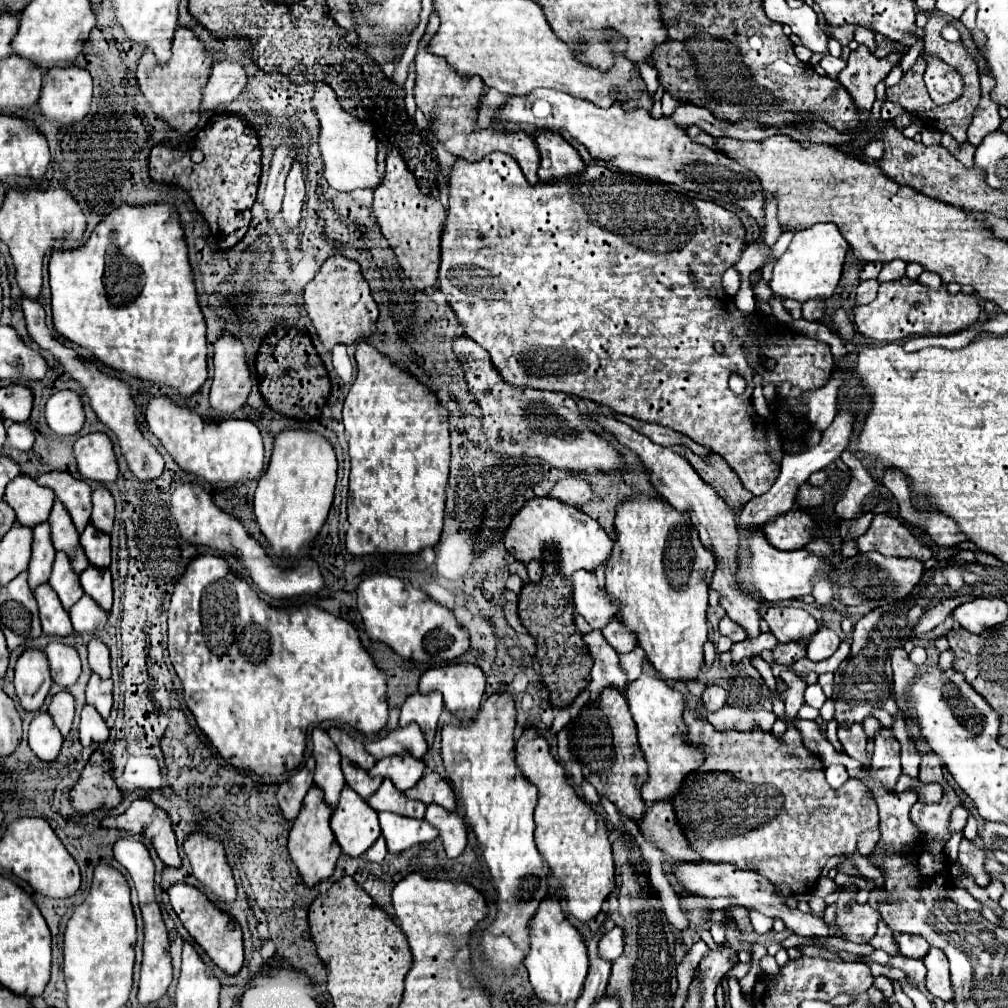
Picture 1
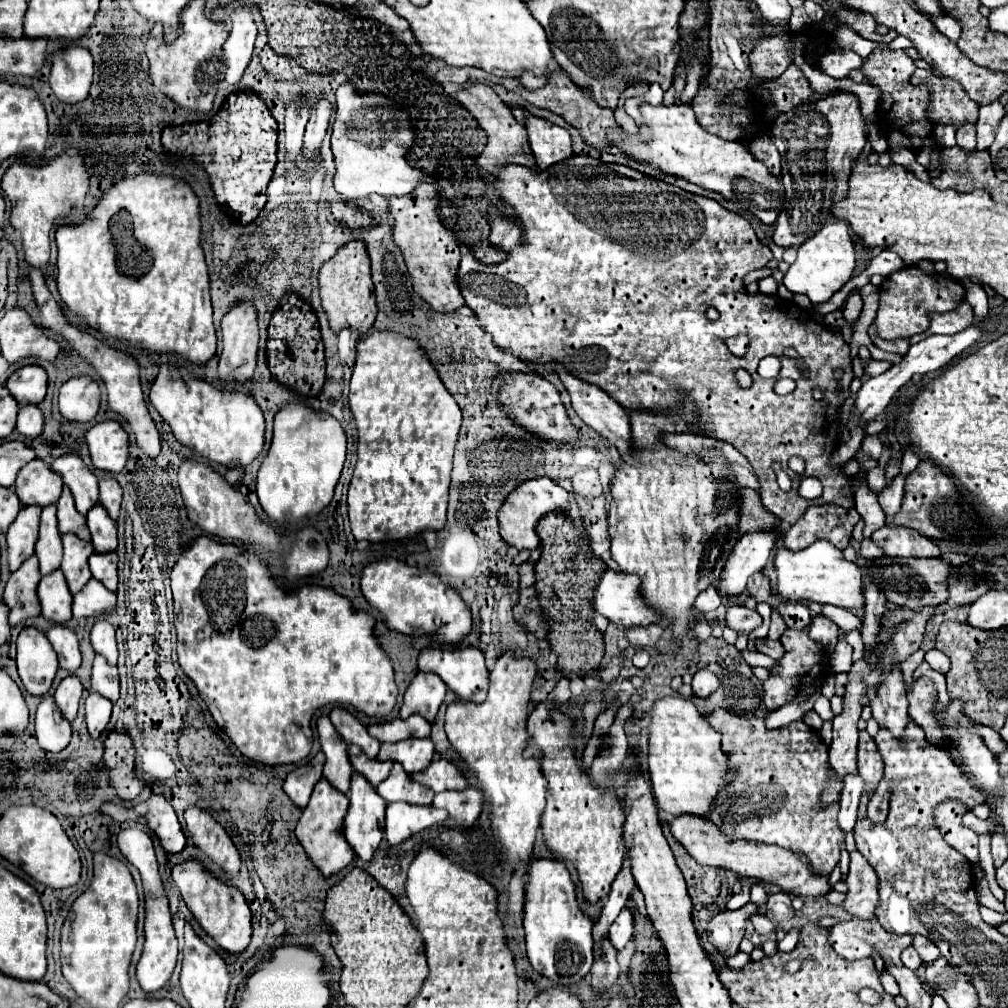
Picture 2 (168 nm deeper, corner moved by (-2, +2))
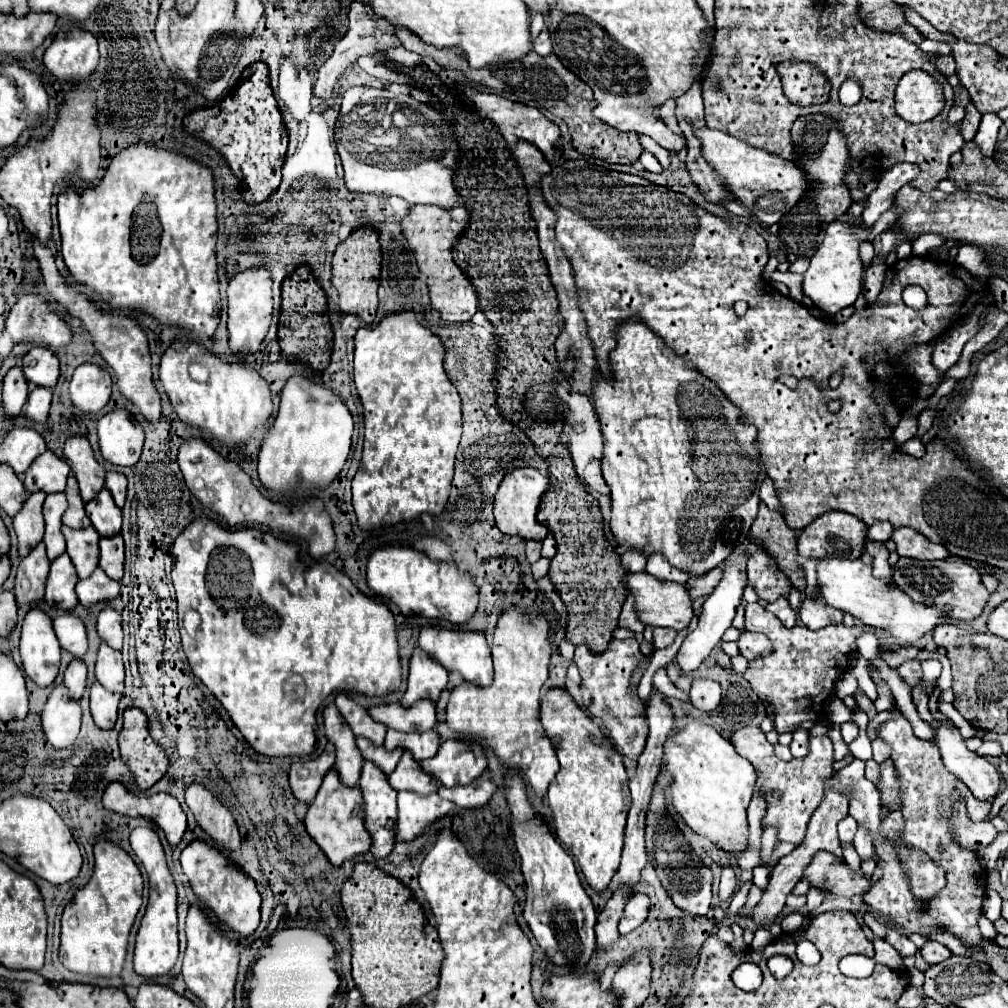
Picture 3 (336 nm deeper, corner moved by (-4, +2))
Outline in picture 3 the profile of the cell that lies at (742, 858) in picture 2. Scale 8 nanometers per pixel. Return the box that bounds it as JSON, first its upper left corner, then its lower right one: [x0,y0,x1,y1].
[804,851,872,895]

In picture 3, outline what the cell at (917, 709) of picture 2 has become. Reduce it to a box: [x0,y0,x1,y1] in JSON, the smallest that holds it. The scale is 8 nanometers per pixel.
[936,721,1000,799]

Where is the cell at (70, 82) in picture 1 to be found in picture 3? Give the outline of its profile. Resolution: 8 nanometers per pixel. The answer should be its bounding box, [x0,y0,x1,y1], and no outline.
[44,27,98,83]

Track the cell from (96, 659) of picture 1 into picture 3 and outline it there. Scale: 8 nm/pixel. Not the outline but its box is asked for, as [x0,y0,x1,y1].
[98,605,122,649]

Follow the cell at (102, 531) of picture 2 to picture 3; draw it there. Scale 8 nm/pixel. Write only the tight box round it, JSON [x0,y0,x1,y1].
[86,487,122,537]

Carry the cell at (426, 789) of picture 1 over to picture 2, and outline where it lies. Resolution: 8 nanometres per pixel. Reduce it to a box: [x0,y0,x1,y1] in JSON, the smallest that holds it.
[412,759,468,793]

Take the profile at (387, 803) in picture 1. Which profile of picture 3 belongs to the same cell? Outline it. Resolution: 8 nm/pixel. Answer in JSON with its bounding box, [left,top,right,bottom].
[388,751,440,795]

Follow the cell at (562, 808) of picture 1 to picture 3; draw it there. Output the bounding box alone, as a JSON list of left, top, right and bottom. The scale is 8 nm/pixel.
[542,689,630,891]

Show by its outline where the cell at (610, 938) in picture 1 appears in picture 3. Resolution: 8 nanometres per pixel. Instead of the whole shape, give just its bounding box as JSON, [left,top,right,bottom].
[618,893,650,935]

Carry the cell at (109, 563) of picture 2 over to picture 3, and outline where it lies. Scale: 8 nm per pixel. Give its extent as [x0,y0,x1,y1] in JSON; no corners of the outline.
[100,535,124,581]

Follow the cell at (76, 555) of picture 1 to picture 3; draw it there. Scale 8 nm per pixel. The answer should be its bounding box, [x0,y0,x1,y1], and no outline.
[62,475,90,529]

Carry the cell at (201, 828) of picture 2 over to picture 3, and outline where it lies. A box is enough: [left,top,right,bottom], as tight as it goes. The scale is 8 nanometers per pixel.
[186,785,240,849]

